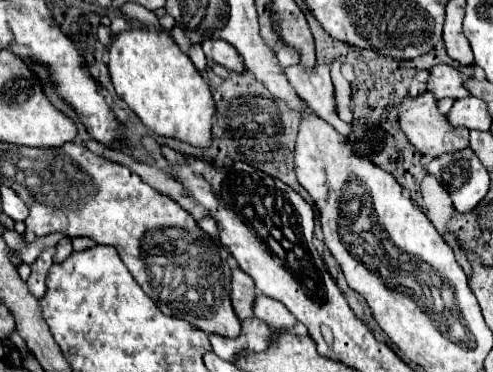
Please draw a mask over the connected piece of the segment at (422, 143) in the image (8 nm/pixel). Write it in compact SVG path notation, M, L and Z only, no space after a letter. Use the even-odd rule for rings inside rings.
M425 91L419 97L407 97L403 101L403 105L399 107L399 123L407 139L413 141L413 145L421 155L441 157L441 153L455 153L469 147L469 131L463 127L457 127L457 129L451 127L447 117L437 111L437 101L429 91Z

